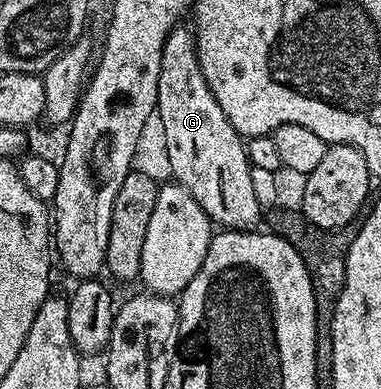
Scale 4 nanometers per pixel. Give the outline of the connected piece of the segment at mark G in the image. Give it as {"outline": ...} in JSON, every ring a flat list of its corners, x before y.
{"outline":[[175,25,169,32,169,36,163,45,161,52,161,76,157,80,157,96,159,97,159,105,157,107,157,122,163,125,163,146,167,149,167,162,171,165,171,174,178,185,183,186,193,196,193,200,197,200,197,204,201,204,201,208,210,216,212,223,219,228,230,228,232,230,245,230,254,227,255,221,260,221,261,208,257,204,257,195,253,192,253,176,251,175,251,162,247,159,247,148,244,139,233,128,233,124,229,124,229,120,225,116,225,112,221,112,221,104,217,104,217,100,213,96,213,92,209,88,209,84,205,80,205,76,201,72,201,64,199,63,199,53,195,47,195,32,190,25]]}

